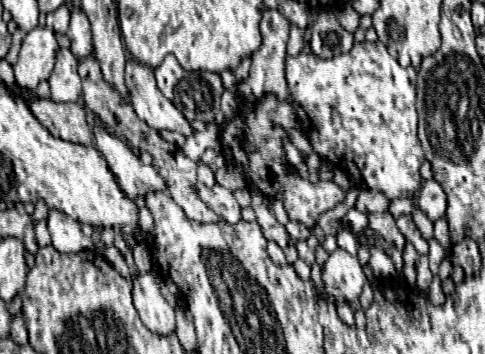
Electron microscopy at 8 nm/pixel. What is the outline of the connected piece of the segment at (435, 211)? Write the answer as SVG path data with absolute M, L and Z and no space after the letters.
M436 180L424 182L420 192L416 194L416 200L418 200L418 208L430 220L438 220L446 212L446 196L444 196L444 190L440 188L440 184L436 184Z

